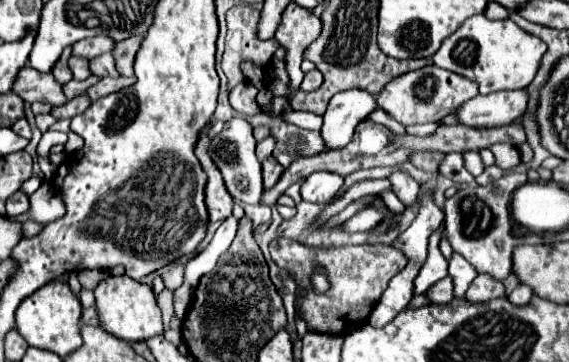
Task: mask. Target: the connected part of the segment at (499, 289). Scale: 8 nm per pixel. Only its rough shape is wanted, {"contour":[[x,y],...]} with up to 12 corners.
{"contour":[[477,276],[467,290],[469,302],[505,296],[505,286],[491,276]]}

